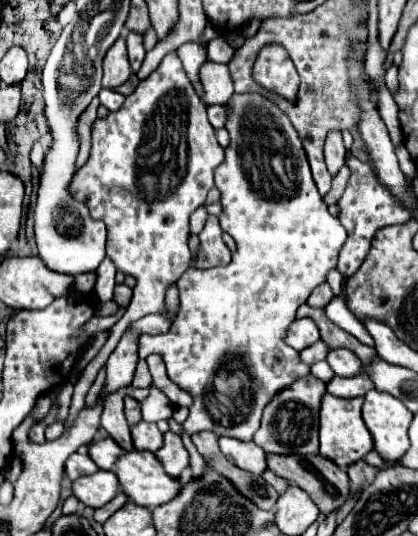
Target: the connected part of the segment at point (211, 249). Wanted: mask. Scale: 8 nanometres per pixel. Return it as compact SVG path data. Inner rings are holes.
M210 215L206 227L200 233L200 251L194 265L198 269L208 269L226 263L230 263L230 249L222 241L222 227L218 223L218 217Z

